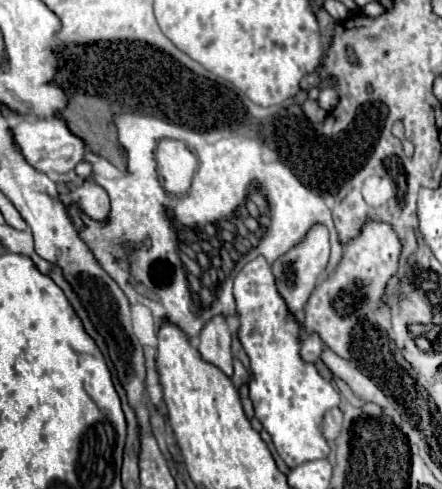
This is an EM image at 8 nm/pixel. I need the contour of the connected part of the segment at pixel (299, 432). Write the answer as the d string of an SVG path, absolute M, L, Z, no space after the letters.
M260 256L248 262L234 280L234 298L240 318L240 342L250 356L254 380L250 382L250 400L256 418L270 434L282 460L296 468L310 460L326 458L330 448L320 432L322 414L340 404L338 390L326 382L314 364L304 364L298 350L300 328L294 324L284 300L280 298L270 264Z

